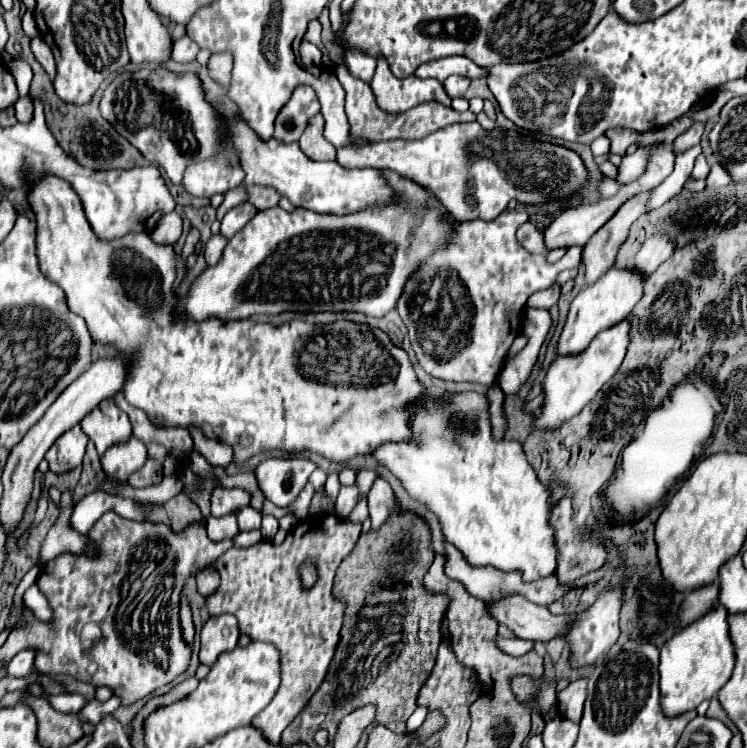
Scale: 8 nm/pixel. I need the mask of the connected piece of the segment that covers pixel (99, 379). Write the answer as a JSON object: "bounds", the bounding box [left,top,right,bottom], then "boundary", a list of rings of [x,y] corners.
{"bounds":[1,357,125,533],"boundary":[[[123,357],[97,359],[77,381],[73,381],[73,385],[69,385],[69,389],[65,389],[65,393],[61,393],[61,397],[57,397],[57,401],[49,407],[49,413],[45,413],[45,417],[41,417],[41,421],[37,421],[37,425],[33,425],[33,429],[27,431],[27,435],[21,439],[21,443],[17,443],[9,451],[9,457],[5,463],[5,473],[3,473],[5,493],[3,493],[3,501],[1,501],[1,521],[5,525],[5,533],[13,531],[13,527],[17,527],[17,523],[21,521],[23,509],[25,509],[31,489],[33,489],[33,473],[35,473],[37,465],[43,461],[47,449],[55,443],[55,439],[59,435],[63,435],[67,429],[77,425],[103,399],[109,399],[115,393],[119,393],[123,389],[123,377],[125,377],[125,359]]]}

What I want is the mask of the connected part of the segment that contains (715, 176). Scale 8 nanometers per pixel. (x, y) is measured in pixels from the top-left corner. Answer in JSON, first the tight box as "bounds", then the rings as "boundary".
{"bounds":[707,163,729,189],"boundary":[[[715,163],[707,175],[707,187],[709,189],[717,189],[717,187],[725,187],[729,185],[729,173],[725,173],[725,169],[721,169],[719,163]]]}

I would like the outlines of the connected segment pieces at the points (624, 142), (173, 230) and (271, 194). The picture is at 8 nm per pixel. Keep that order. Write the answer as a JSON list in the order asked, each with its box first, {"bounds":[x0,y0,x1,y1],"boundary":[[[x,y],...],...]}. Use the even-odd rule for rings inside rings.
[{"bounds":[605,128,638,156],"boundary":[[[626,128],[609,129],[605,135],[611,141],[610,152],[612,154],[624,156],[628,146],[636,142],[638,134],[638,132]]]},{"bounds":[151,211,183,245],"boundary":[[[173,211],[173,213],[167,213],[159,219],[159,223],[157,223],[151,237],[159,243],[173,245],[181,237],[181,231],[183,231],[183,219],[177,211]]]},{"bounds":[249,187,281,209],"boundary":[[[253,187],[249,189],[249,203],[253,203],[257,209],[269,209],[277,205],[281,195],[273,191],[273,187]]]}]

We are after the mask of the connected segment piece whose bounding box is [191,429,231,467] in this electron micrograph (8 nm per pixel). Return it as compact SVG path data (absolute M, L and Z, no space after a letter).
M191 429L191 437L195 441L195 451L203 453L211 465L227 467L231 463L231 449L225 443L207 439L199 429Z

